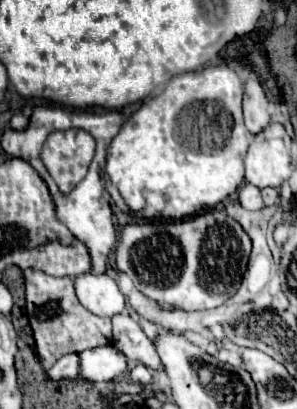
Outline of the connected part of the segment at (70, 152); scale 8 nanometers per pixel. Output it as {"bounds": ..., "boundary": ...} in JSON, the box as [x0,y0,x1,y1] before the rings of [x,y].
{"bounds":[44,130,94,192],"boundary":[[[70,130],[70,146],[66,144],[58,144],[48,152],[48,158],[44,158],[46,166],[52,168],[52,166],[58,166],[58,162],[64,166],[68,164],[70,166],[70,172],[60,172],[60,174],[54,174],[56,178],[56,184],[60,186],[62,192],[68,192],[72,190],[72,182],[80,182],[84,178],[84,174],[88,172],[88,166],[92,162],[92,156],[94,156],[94,138],[84,132],[84,130]]]}

